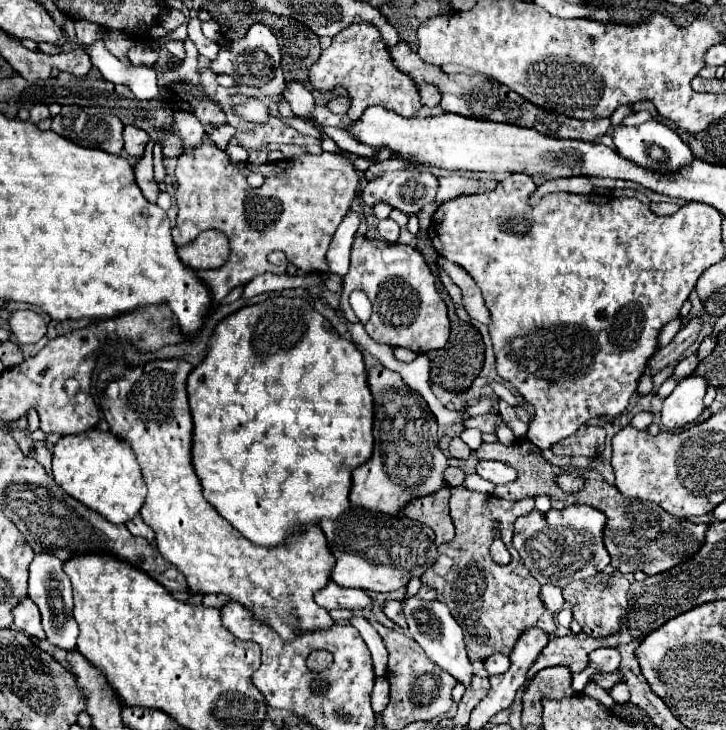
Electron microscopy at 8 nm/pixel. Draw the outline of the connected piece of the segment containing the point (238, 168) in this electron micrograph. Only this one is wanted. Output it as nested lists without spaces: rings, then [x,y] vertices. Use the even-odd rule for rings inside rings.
[[[204,142],[196,148],[188,148],[176,164],[176,204],[178,204],[178,220],[176,226],[172,228],[172,240],[176,246],[184,246],[192,242],[200,232],[208,228],[216,228],[222,234],[226,234],[230,242],[230,256],[224,266],[216,270],[198,270],[198,278],[208,286],[210,298],[212,298],[212,308],[220,304],[220,300],[236,286],[244,286],[250,282],[254,276],[262,272],[274,272],[274,274],[284,274],[284,266],[272,266],[268,262],[268,254],[272,250],[282,250],[286,258],[304,274],[322,274],[326,270],[326,252],[332,240],[332,234],[340,226],[342,218],[348,214],[356,188],[360,182],[360,176],[352,168],[350,160],[346,156],[322,152],[320,156],[316,154],[306,154],[304,158],[288,160],[288,162],[276,162],[272,164],[272,174],[264,178],[264,184],[260,188],[250,188],[246,182],[246,176],[250,172],[258,170],[258,166],[250,162],[232,162],[224,150],[218,146]]]

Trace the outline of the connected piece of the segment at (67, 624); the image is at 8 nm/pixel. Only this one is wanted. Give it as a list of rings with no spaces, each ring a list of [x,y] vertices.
[[[36,554],[30,564],[30,590],[28,596],[40,608],[42,626],[48,636],[48,642],[60,646],[62,650],[74,650],[78,638],[78,624],[72,618],[72,586],[68,576],[62,570],[62,562],[50,554]]]

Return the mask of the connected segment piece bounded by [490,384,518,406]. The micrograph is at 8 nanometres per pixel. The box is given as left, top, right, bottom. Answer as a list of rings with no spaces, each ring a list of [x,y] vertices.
[[[490,384],[490,388],[494,390],[494,394],[496,394],[500,400],[506,400],[510,406],[516,406],[516,404],[518,404],[516,396],[514,396],[508,388],[504,388],[504,386],[500,386],[500,384]]]

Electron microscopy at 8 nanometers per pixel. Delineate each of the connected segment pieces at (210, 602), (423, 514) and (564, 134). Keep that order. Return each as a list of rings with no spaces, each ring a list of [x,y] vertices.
[[[206,594],[204,596],[204,606],[212,606],[212,608],[222,608],[228,602],[232,602],[230,598],[226,598],[224,594]]]
[[[444,486],[444,490],[438,490],[430,496],[422,496],[422,498],[416,498],[414,502],[408,502],[402,508],[402,514],[406,518],[418,520],[430,526],[436,534],[436,544],[450,542],[454,538],[454,524],[448,509],[449,498],[450,492]]]
[[[398,42],[396,46],[390,46],[390,56],[394,60],[394,64],[398,64],[398,68],[408,74],[416,84],[420,82],[428,82],[438,86],[442,100],[440,106],[444,112],[450,114],[462,114],[468,118],[478,118],[478,120],[492,120],[492,122],[506,122],[506,124],[516,124],[516,126],[524,126],[524,128],[534,128],[546,136],[554,136],[554,138],[574,138],[574,140],[586,140],[586,142],[594,142],[600,136],[604,136],[610,128],[610,120],[608,118],[600,118],[600,120],[576,120],[576,118],[568,118],[556,112],[550,112],[546,108],[540,108],[532,102],[528,102],[526,98],[522,98],[520,94],[512,92],[508,86],[496,82],[494,78],[488,78],[484,74],[446,74],[442,72],[442,68],[426,64],[418,58],[416,52],[412,52],[412,48],[406,42]]]

